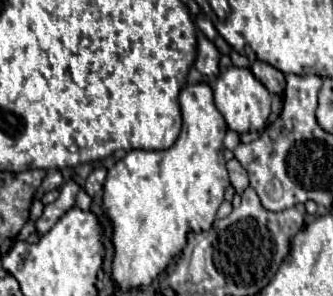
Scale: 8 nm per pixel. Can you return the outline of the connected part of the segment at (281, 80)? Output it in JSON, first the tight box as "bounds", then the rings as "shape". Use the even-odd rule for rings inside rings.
{"bounds":[250,60,285,96],"shape":[[[257,60],[250,69],[255,78],[271,92],[271,96],[283,92],[283,88],[285,88],[285,76],[277,68],[271,68],[269,64]]]}

